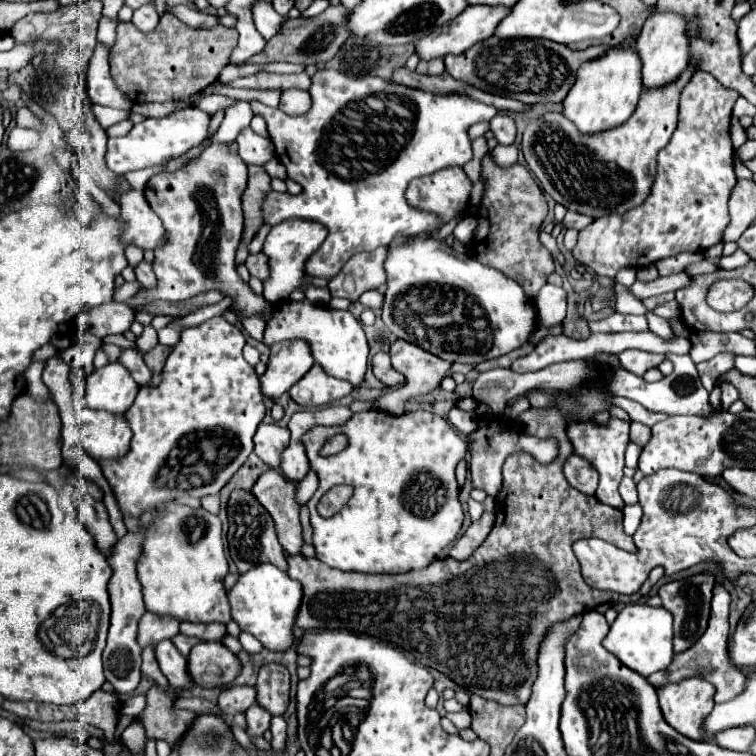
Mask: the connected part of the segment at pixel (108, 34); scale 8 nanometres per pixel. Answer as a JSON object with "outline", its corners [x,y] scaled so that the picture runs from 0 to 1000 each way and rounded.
{"outline":[[[136,24],[134,32],[131,32],[131,56],[142,61],[142,69],[147,71],[147,61],[152,56],[152,37],[155,37],[157,26],[144,26],[144,24]]]}

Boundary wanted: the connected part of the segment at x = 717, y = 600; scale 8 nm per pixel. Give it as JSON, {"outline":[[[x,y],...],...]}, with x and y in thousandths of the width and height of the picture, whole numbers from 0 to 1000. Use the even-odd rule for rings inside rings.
{"outline":[[[946,775],[943,783],[943,796],[940,796],[940,817],[938,817],[938,828],[933,833],[933,839],[906,862],[893,865],[890,876],[885,878],[885,884],[861,892],[856,899],[864,907],[877,907],[882,902],[898,902],[903,897],[914,897],[914,894],[925,894],[930,899],[938,899],[946,910],[946,929],[962,929],[964,923],[972,923],[972,918],[978,918],[983,913],[985,905],[985,892],[980,886],[972,886],[972,881],[967,881],[967,873],[962,870],[962,841],[964,841],[964,783],[956,775]]]}

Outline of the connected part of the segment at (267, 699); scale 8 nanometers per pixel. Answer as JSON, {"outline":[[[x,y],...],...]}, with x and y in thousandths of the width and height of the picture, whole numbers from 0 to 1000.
{"outline":[[[351,878],[340,899],[340,931],[358,944],[374,944],[382,931],[385,894],[374,878]]]}

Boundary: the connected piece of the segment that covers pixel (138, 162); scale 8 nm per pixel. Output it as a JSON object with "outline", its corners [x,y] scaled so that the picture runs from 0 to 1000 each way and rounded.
{"outline":[[[261,140],[231,146],[216,156],[194,156],[192,161],[179,164],[168,180],[144,183],[142,204],[139,204],[142,222],[149,225],[152,230],[168,230],[176,225],[210,220],[226,209],[234,209],[274,183],[276,159],[279,159],[279,151],[263,146]]]}

